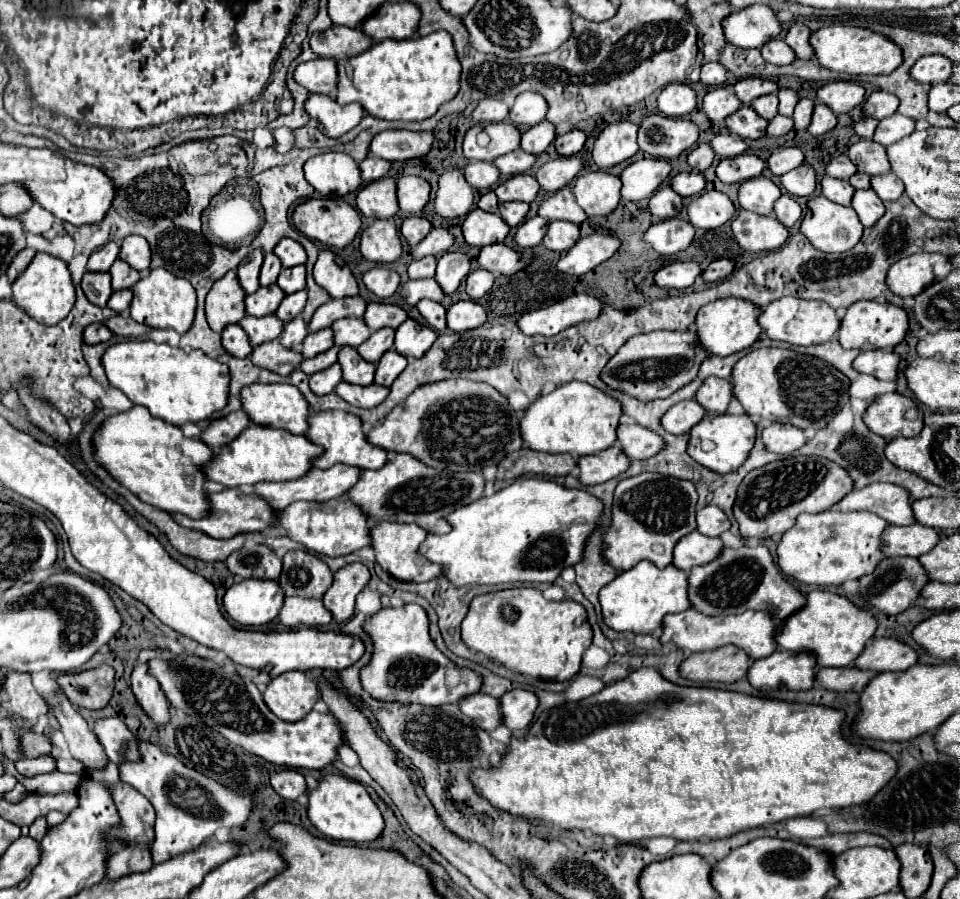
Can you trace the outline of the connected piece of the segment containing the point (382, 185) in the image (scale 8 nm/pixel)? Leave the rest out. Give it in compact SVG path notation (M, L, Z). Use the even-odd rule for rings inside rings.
M386 176L366 184L356 196L356 208L366 218L392 218L398 214L396 180Z

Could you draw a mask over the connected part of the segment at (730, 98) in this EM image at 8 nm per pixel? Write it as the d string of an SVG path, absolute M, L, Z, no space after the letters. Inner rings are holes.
M720 86L710 90L702 100L702 110L710 120L726 120L730 114L734 114L742 102L736 98L732 86Z

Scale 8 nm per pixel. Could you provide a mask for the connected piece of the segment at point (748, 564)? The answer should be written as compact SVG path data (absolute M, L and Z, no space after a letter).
M742 546L738 550L724 548L720 558L716 558L714 562L692 568L688 582L690 582L688 594L692 606L706 616L730 616L730 614L742 614L746 610L770 610L778 620L786 620L788 616L794 614L794 610L800 610L800 606L804 606L806 602L806 598L782 576L766 546Z

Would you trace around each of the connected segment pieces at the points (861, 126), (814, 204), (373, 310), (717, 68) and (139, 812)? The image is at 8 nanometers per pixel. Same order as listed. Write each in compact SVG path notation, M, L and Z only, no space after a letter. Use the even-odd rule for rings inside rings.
M862 118L856 126L854 126L854 132L860 136L860 138L872 138L874 136L874 130L878 128L878 120L876 118Z
M812 196L800 230L820 252L846 252L860 242L864 226L852 206L836 204L824 196Z
M370 302L364 314L364 322L368 324L370 330L380 330L384 326L398 328L406 318L408 318L406 310L402 310L396 304L386 304L386 302Z
M708 62L702 66L702 74L700 80L706 86L720 86L728 80L728 70L720 64L720 62Z
M106 762L104 768L98 768L92 772L92 778L104 780L112 786L112 796L116 802L116 808L120 810L120 838L128 838L128 846L116 846L112 850L112 858L108 858L108 874L106 878L110 880L120 880L122 876L134 874L134 872L148 872L152 868L152 858L148 854L148 842L152 842L152 830L154 830L154 806L138 792L132 790L132 786L124 786L122 782L116 782L118 770L114 762Z

